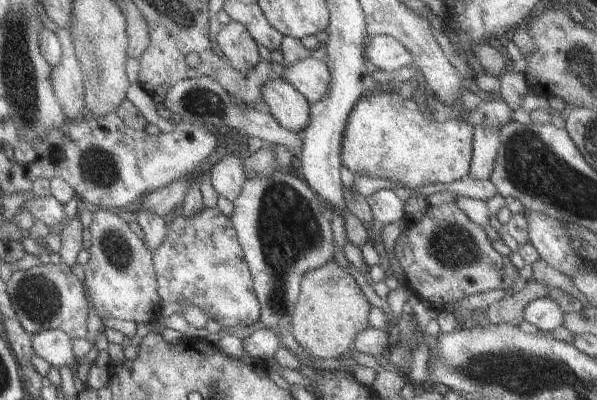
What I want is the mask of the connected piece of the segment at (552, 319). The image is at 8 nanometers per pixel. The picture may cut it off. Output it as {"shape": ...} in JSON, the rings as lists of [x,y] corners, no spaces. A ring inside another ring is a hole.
{"shape":[[[548,296],[537,297],[523,307],[523,319],[542,333],[555,331],[563,323],[563,311]]]}

